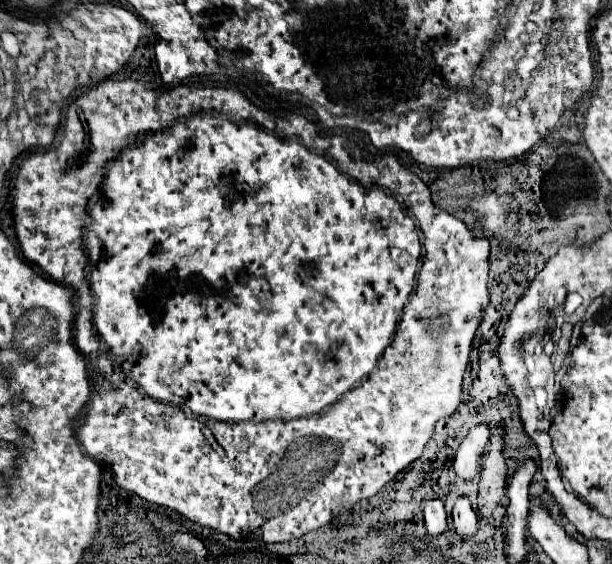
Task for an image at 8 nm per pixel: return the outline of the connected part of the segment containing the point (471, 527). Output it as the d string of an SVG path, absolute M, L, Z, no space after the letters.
M465 496L457 498L457 504L455 504L451 516L453 516L451 530L461 540L467 540L477 532L477 514L475 514L475 510L471 508L471 504L469 504L469 500Z

